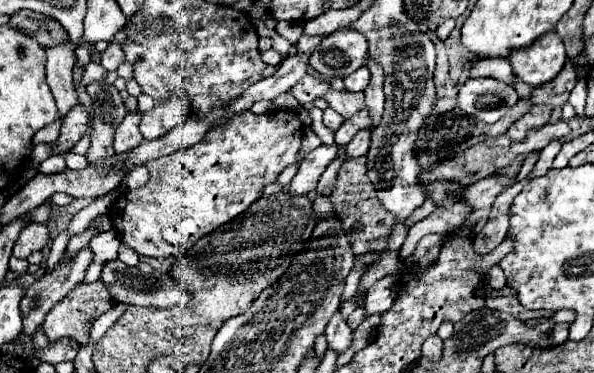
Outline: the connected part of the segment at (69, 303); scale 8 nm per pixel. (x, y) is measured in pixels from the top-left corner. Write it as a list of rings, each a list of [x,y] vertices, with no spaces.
[[[102,280],[86,284],[80,282],[68,296],[64,296],[46,316],[42,330],[46,332],[50,342],[56,342],[64,336],[76,338],[80,344],[88,342],[88,328],[84,326],[90,312],[96,316],[108,312],[114,306],[108,290],[104,288]]]

